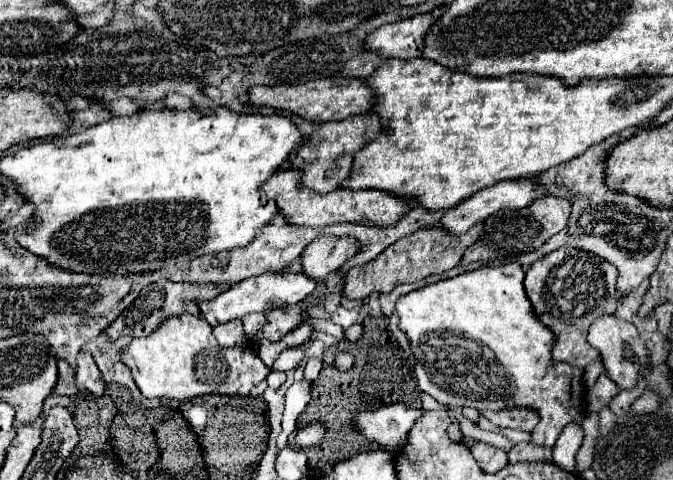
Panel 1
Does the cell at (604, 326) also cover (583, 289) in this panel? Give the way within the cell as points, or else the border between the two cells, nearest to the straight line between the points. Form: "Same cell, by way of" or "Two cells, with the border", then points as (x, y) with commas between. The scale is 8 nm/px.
Two cells, with the border (599, 358), (598, 351), (588, 343), (586, 335), (594, 319), (616, 313)

